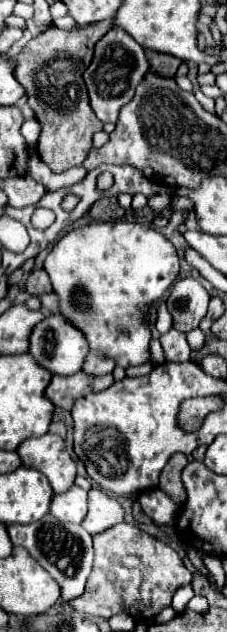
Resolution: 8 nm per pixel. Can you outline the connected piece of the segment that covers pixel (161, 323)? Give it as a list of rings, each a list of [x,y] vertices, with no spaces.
[[[160,303],[160,309],[158,309],[158,317],[156,317],[156,329],[160,333],[168,333],[172,329],[172,317],[168,315],[168,309],[164,303]]]

